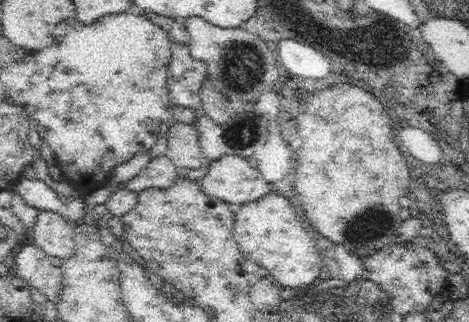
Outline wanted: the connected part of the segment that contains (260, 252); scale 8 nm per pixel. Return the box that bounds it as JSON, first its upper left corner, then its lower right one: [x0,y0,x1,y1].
[233,191,322,288]

